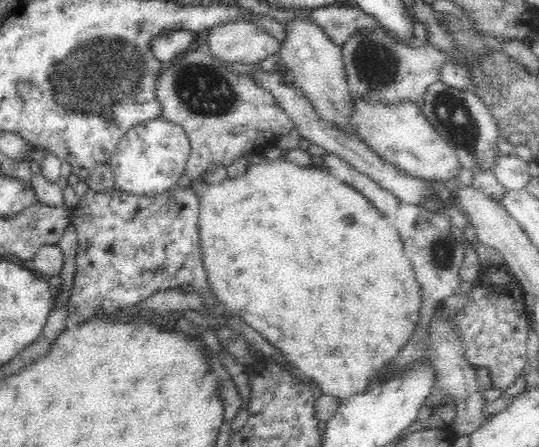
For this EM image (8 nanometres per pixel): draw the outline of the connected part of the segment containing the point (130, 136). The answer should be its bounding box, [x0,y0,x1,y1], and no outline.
[108,117,190,196]

